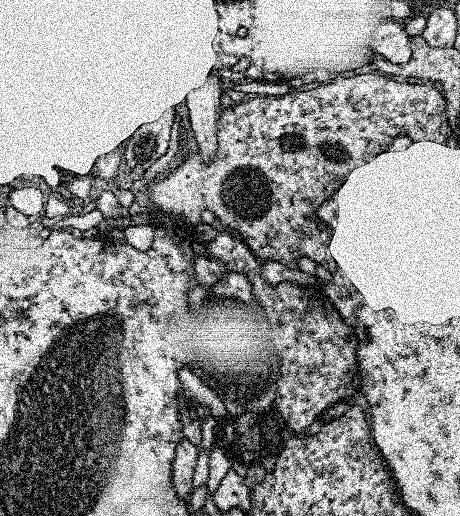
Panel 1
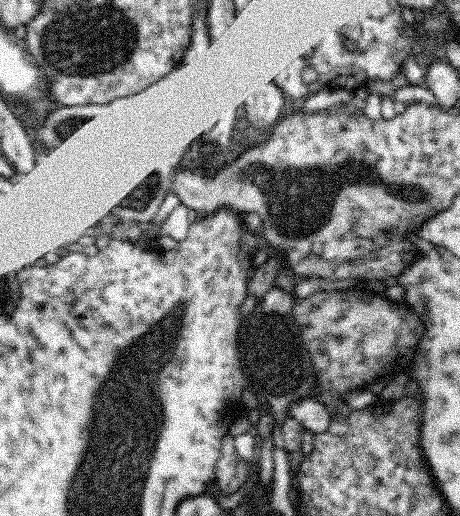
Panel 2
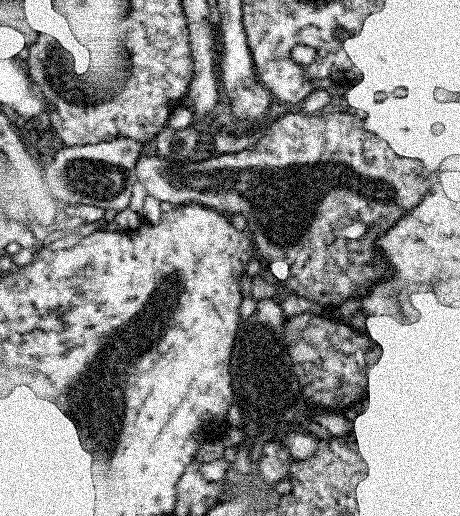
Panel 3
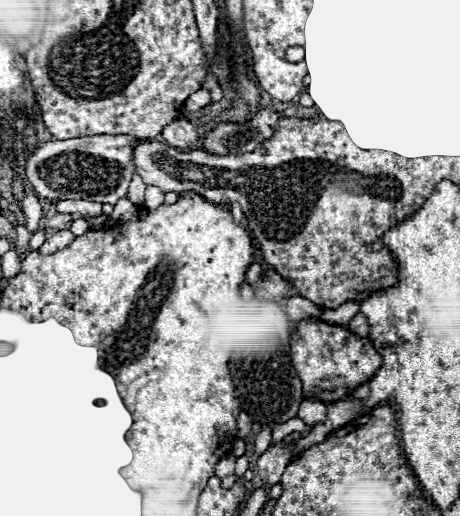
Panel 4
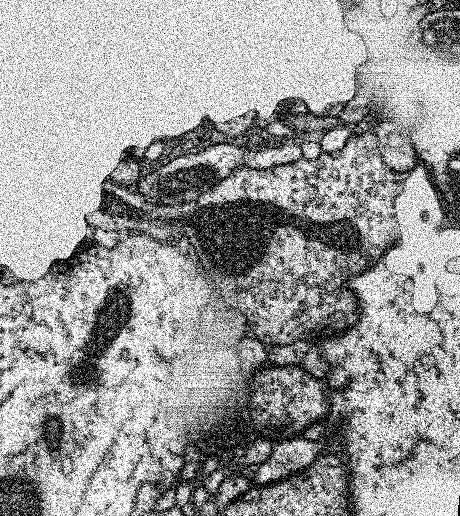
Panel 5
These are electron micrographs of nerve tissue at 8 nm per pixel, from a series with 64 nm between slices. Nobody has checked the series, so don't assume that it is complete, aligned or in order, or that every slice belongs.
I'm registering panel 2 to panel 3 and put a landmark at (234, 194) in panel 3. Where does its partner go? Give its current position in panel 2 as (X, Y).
(250, 190)

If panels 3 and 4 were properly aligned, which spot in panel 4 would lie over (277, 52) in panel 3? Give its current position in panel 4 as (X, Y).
(273, 51)

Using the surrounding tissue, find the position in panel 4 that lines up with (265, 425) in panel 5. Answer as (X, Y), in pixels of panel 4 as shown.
(316, 386)

